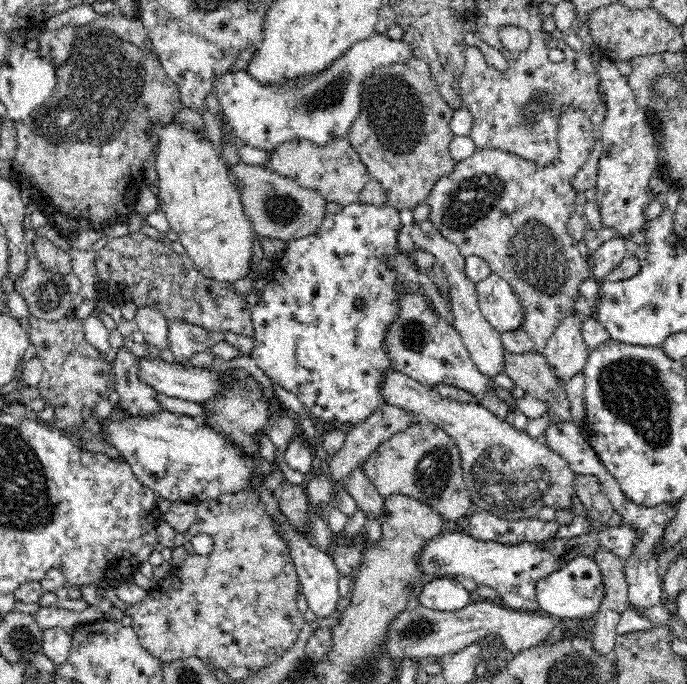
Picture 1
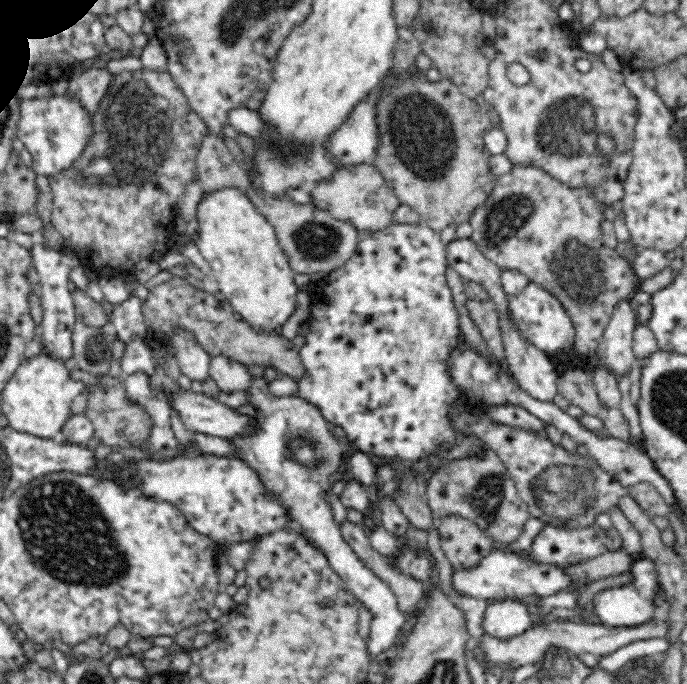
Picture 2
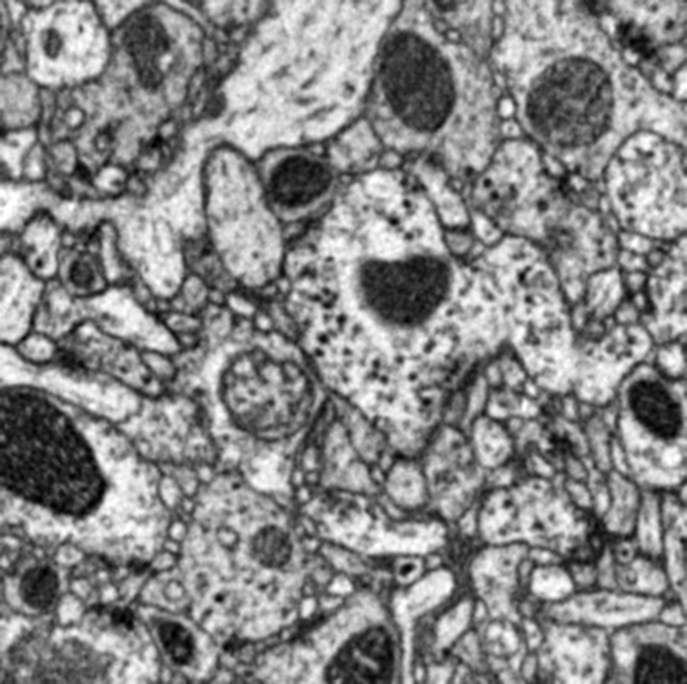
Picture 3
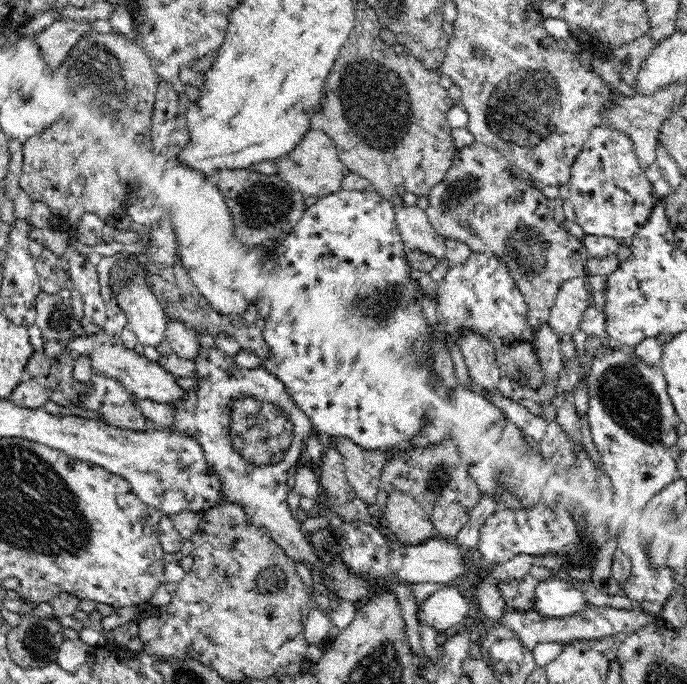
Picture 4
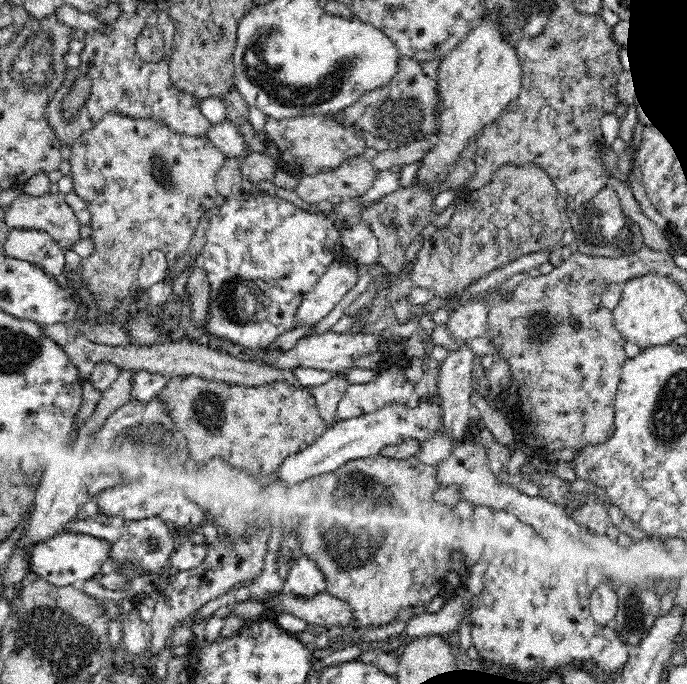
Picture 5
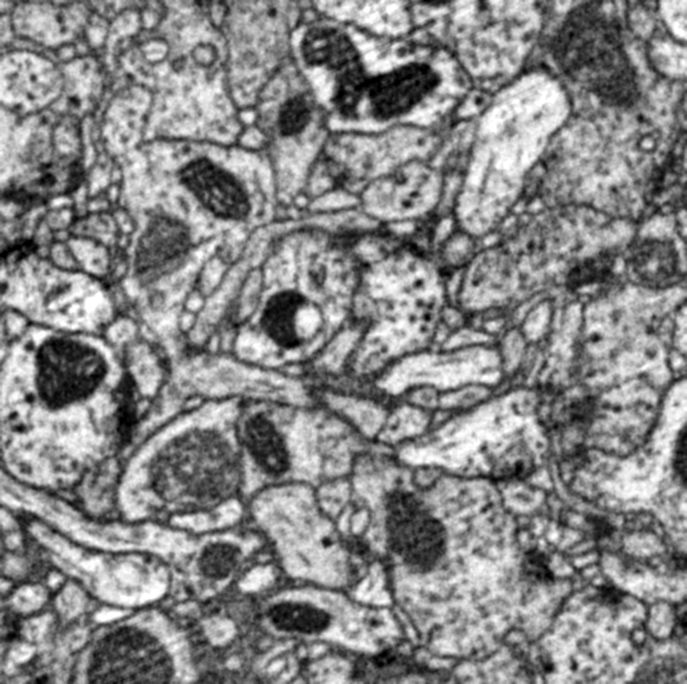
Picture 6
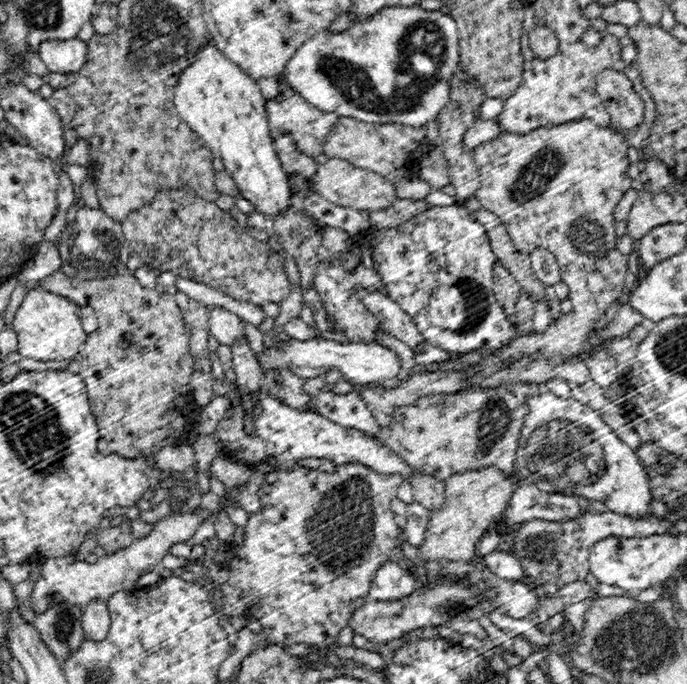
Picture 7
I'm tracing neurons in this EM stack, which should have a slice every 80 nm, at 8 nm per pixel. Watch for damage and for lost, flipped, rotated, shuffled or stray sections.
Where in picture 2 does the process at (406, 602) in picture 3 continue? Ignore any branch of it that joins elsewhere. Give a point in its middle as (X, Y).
(504, 619)

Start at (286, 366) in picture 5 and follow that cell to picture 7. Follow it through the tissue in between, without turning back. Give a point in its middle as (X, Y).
(368, 362)

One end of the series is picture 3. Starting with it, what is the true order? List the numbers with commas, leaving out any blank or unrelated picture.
3, 4, 2, 1, 6, 7, 5

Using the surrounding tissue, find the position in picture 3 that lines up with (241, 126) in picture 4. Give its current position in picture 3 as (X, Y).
(285, 102)

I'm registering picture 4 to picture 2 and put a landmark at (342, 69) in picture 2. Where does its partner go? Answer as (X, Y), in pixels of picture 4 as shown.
(302, 38)

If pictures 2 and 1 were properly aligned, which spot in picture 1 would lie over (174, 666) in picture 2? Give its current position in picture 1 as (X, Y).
(105, 620)

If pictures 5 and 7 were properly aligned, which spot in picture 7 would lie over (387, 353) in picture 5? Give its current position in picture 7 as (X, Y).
(317, 364)

